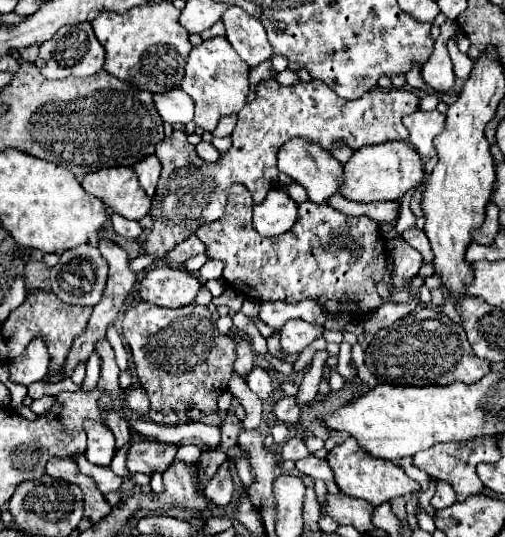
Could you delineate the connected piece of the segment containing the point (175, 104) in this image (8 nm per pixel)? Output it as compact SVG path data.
M171 89L165 93L153 93L153 103L155 103L155 109L159 111L163 123L187 125L193 119L191 97L179 89Z

